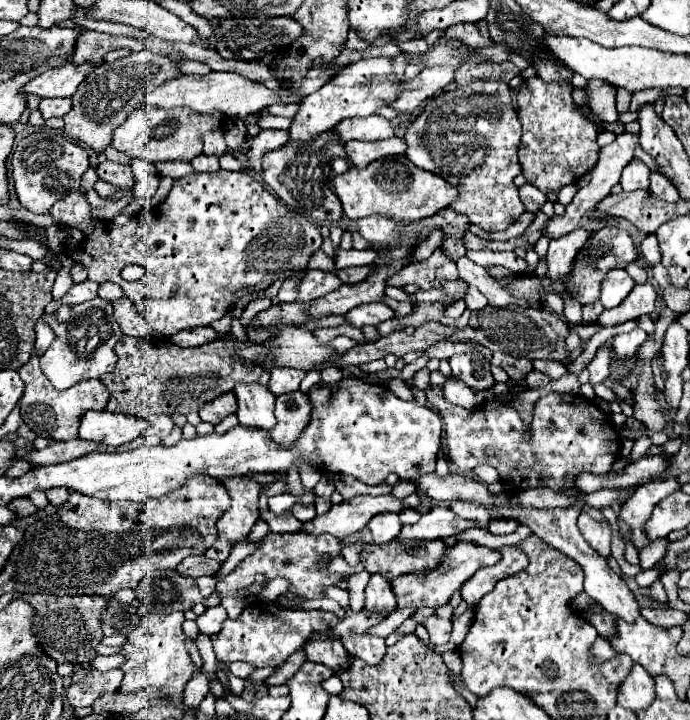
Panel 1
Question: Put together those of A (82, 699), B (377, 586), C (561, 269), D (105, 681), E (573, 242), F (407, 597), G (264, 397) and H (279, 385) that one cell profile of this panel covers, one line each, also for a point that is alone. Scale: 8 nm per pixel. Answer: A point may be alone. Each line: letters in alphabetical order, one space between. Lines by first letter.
A D
B
C E
F
G
H

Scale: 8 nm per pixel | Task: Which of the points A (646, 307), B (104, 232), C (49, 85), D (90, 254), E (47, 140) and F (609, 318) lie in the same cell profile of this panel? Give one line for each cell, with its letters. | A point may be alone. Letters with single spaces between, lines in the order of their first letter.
A F
B D
C
E

